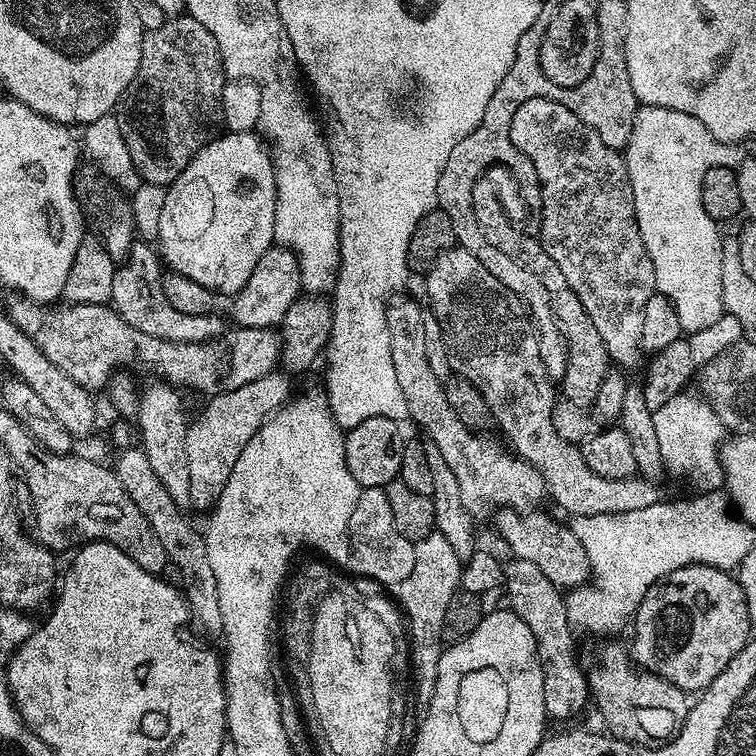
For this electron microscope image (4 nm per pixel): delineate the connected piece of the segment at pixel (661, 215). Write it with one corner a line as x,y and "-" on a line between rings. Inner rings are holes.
646,104
637,107
634,114
634,130
626,149
634,214
642,242
646,246
646,254
650,254
650,262
654,266
656,292
672,303
681,329
688,334
711,326
725,314
722,302
722,254
725,237
720,234
721,225
710,218
710,214
706,214
706,206
702,206
704,175
706,170
714,166
726,166
733,170
739,168
750,156
750,152
744,147
743,143
727,144
714,138
714,134
710,134
710,130
706,130
706,126
698,122
698,118
682,114
682,110

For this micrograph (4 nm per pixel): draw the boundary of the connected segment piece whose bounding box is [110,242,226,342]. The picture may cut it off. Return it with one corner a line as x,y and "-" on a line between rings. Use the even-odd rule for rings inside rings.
134,242
130,250
119,261
114,271
111,307
134,330
142,330
142,334
150,334
154,338
162,338
170,342
206,342
221,336
226,330
226,320
220,314
210,316
191,316
174,310
170,302
166,302
166,294
162,294
162,260
157,249
148,242

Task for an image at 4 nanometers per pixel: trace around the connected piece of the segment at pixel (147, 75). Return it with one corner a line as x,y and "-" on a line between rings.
174,16
165,19
158,30
145,31
138,74
114,109
118,130
126,138
126,150
138,150
136,169
143,183
174,183
194,154
217,135
222,124
225,79
214,34
193,16

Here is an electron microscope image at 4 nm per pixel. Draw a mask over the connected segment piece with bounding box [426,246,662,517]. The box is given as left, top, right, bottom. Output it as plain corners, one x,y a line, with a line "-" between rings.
459,246
446,250
438,262
426,274
428,280
428,300
432,303
431,315
436,317
438,326
442,326
442,338
446,342
448,361
455,375
466,378
479,390
486,402
494,424
504,431
509,440
511,451
530,462
540,473
546,485
547,495
560,508
568,511
569,517
597,516
598,514
618,514
646,510
646,506
661,503
660,488
655,479
645,478
639,474
618,478
602,478
602,474
594,474
590,466
586,466
586,458
582,458
577,445
558,438
554,430
552,412
558,403
558,392
554,389
554,381
548,377
546,366
542,362
540,340
536,336
527,308
523,300
514,295
506,287
503,280
494,278
470,250

